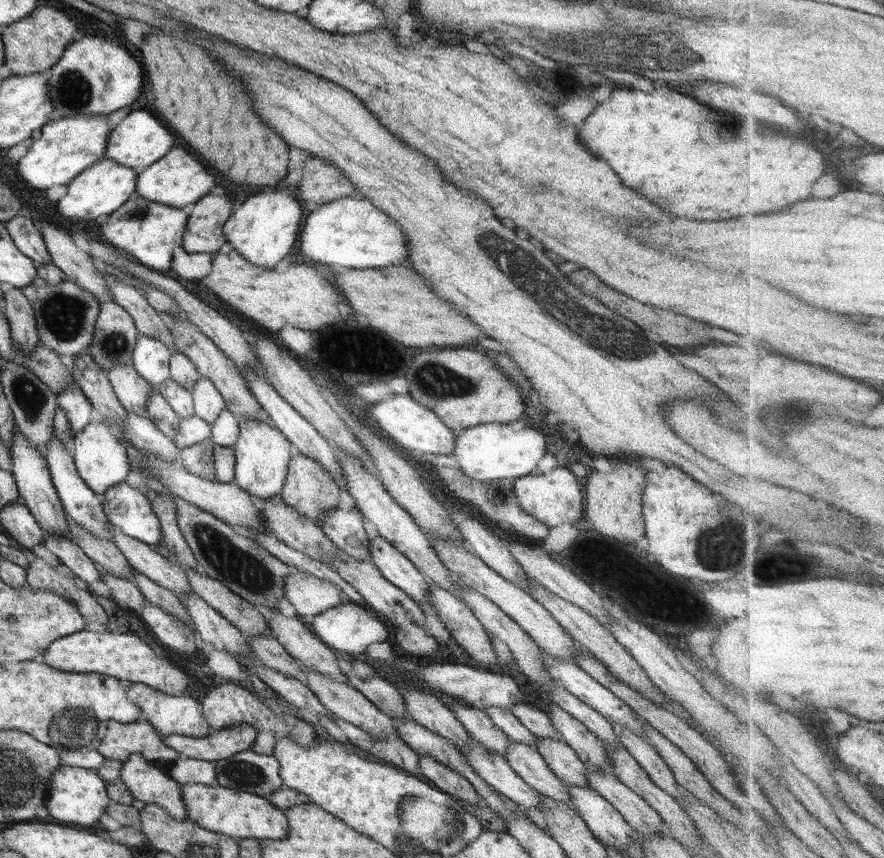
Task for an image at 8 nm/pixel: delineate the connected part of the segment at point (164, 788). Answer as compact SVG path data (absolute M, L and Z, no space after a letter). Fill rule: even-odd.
M137 753L123 763L119 780L130 789L136 800L162 806L175 820L187 819L182 784L161 770L160 764L151 763Z

